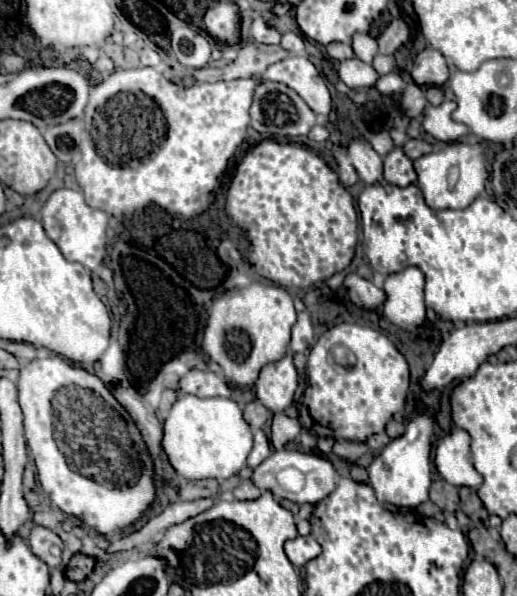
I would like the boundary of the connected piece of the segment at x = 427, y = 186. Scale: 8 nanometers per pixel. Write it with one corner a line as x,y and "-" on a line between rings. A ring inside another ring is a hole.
448,143
438,153
428,153
414,161
414,169
418,173
418,187
424,193
424,201
432,209
464,209
468,207
482,191
488,179
488,171
484,165
484,149
480,145
466,143
-
450,167
458,167
458,181
450,189
448,171

